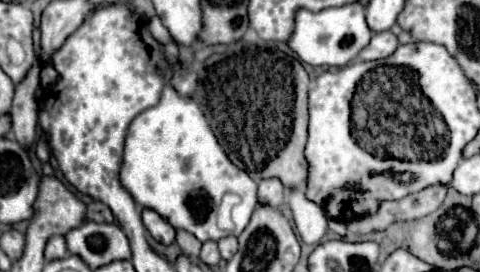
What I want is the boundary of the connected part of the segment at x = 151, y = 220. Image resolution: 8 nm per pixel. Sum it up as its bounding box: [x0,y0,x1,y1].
[143,208,175,244]

